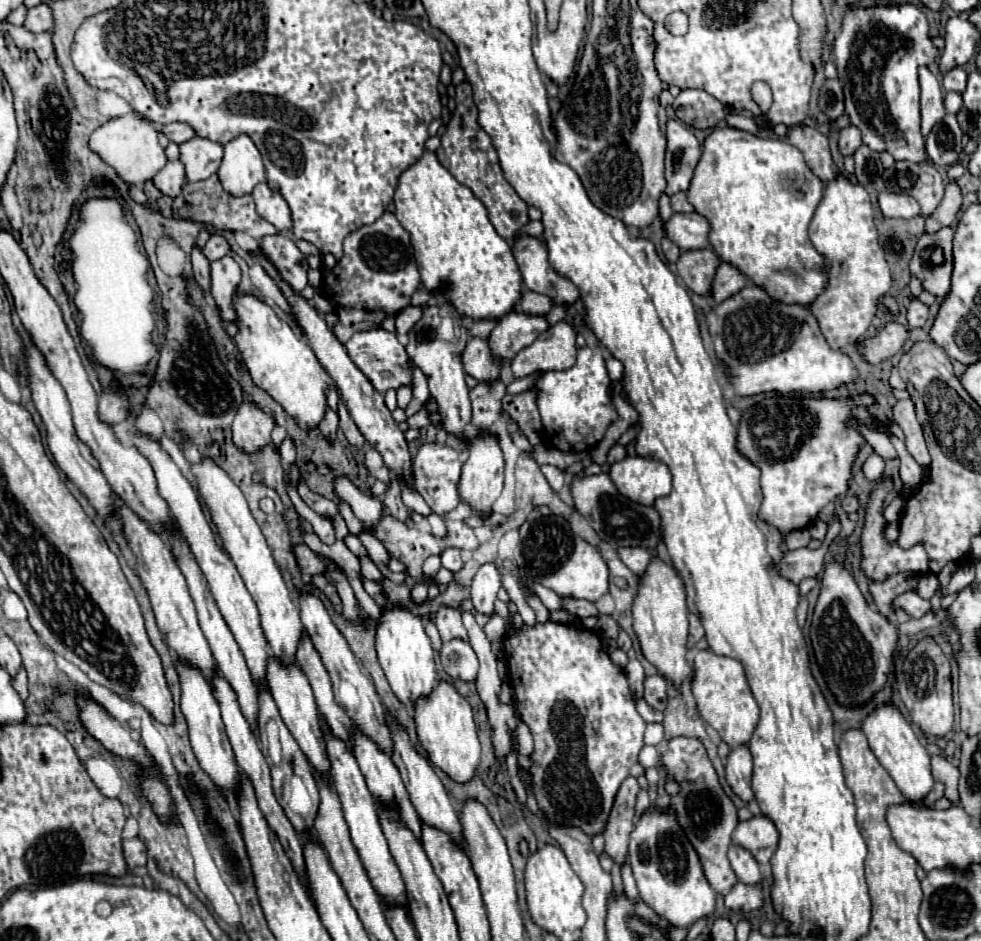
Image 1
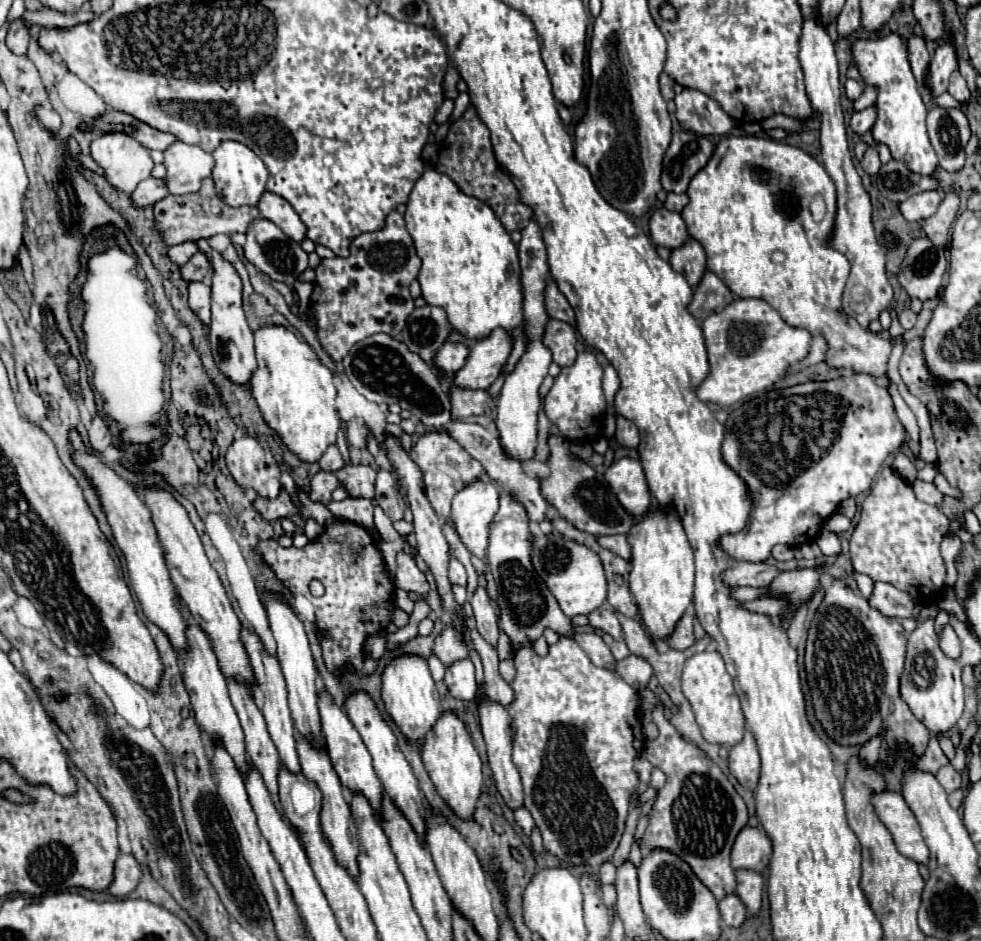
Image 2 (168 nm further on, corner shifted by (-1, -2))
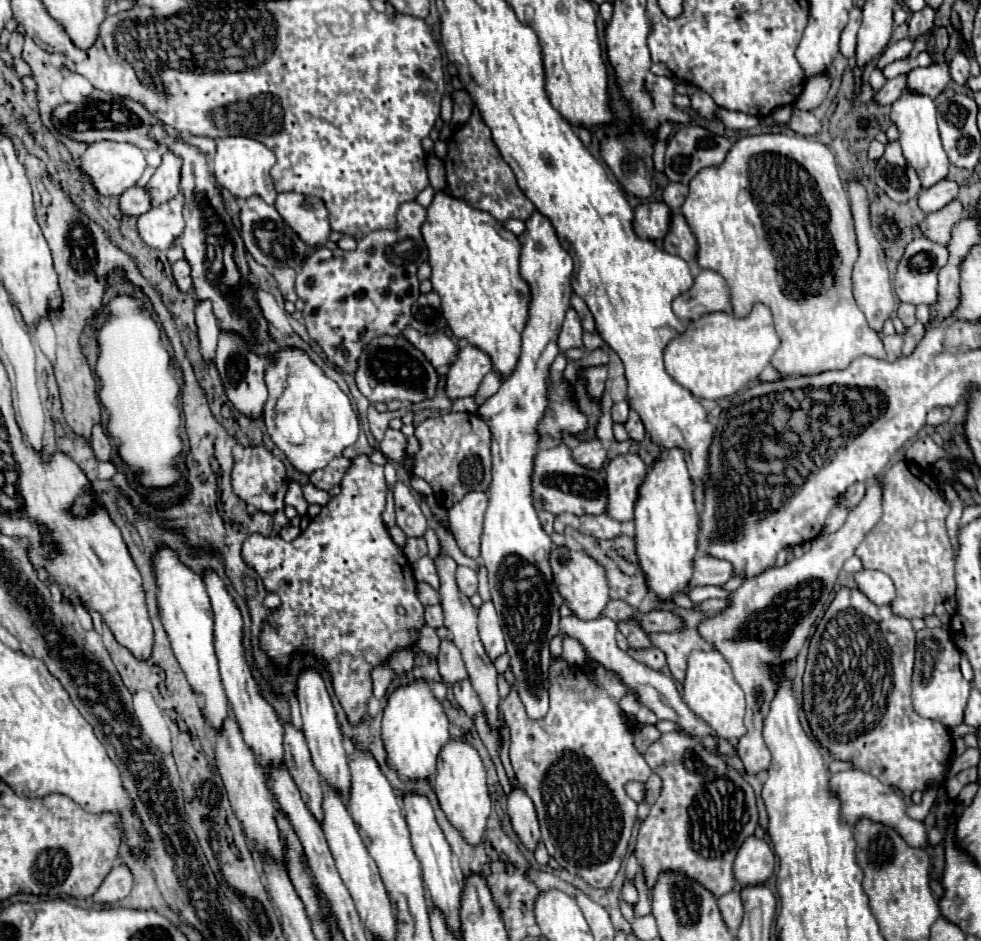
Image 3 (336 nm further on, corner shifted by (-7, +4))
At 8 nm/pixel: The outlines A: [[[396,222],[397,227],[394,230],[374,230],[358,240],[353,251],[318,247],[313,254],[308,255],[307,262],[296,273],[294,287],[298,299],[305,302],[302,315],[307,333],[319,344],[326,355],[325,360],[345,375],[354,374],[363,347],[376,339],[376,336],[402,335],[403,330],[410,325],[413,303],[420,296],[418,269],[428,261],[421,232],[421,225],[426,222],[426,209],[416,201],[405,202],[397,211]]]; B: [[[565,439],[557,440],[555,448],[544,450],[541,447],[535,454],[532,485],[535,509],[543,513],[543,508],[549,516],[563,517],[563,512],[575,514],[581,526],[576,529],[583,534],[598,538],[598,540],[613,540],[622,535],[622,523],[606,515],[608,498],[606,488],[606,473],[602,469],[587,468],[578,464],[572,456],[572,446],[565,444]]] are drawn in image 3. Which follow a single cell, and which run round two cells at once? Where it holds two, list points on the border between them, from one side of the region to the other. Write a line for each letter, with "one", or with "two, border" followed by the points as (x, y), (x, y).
A: one
B: two, border (605, 514), (585, 514), (576, 519)

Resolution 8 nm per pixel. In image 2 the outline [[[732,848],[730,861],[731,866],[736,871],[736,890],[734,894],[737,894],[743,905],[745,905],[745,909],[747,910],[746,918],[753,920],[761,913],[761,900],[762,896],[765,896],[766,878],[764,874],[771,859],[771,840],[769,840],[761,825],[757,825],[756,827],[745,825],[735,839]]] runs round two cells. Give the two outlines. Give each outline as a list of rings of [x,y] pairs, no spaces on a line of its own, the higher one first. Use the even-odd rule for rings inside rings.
[[[745,825],[732,848],[730,861],[734,871],[752,870],[765,874],[771,859],[772,844],[761,825]]]
[[[737,870],[735,877],[736,890],[734,894],[737,894],[745,905],[746,918],[753,920],[761,913],[761,900],[762,896],[765,896],[766,878],[764,874],[752,870]]]

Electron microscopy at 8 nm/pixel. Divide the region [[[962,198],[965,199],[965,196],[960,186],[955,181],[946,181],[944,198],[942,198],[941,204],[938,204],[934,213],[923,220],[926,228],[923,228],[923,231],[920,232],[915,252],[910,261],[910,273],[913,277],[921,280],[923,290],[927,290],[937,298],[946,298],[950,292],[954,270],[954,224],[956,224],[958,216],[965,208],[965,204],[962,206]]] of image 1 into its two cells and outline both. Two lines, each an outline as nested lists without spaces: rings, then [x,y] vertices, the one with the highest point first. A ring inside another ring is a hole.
[[[946,181],[944,198],[942,198],[941,204],[936,207],[934,213],[923,220],[923,223],[926,224],[923,232],[934,234],[941,228],[954,226],[958,216],[965,208],[965,204],[962,206],[962,198],[965,199],[965,196],[960,186],[955,181]]]
[[[954,226],[941,228],[934,234],[920,232],[910,261],[910,273],[921,280],[923,290],[937,298],[946,298],[950,292],[954,233]]]

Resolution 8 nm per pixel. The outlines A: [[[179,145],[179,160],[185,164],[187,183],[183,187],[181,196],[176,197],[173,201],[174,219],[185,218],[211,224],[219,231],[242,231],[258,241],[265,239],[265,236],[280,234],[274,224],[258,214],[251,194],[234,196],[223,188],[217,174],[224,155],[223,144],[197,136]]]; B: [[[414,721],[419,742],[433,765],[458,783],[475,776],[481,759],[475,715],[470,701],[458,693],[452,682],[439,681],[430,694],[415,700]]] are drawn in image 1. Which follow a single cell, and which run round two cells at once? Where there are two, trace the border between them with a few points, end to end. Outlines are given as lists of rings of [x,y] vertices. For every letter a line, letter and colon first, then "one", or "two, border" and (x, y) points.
A: two, border (216, 174), (213, 173), (204, 179), (187, 182)
B: one

